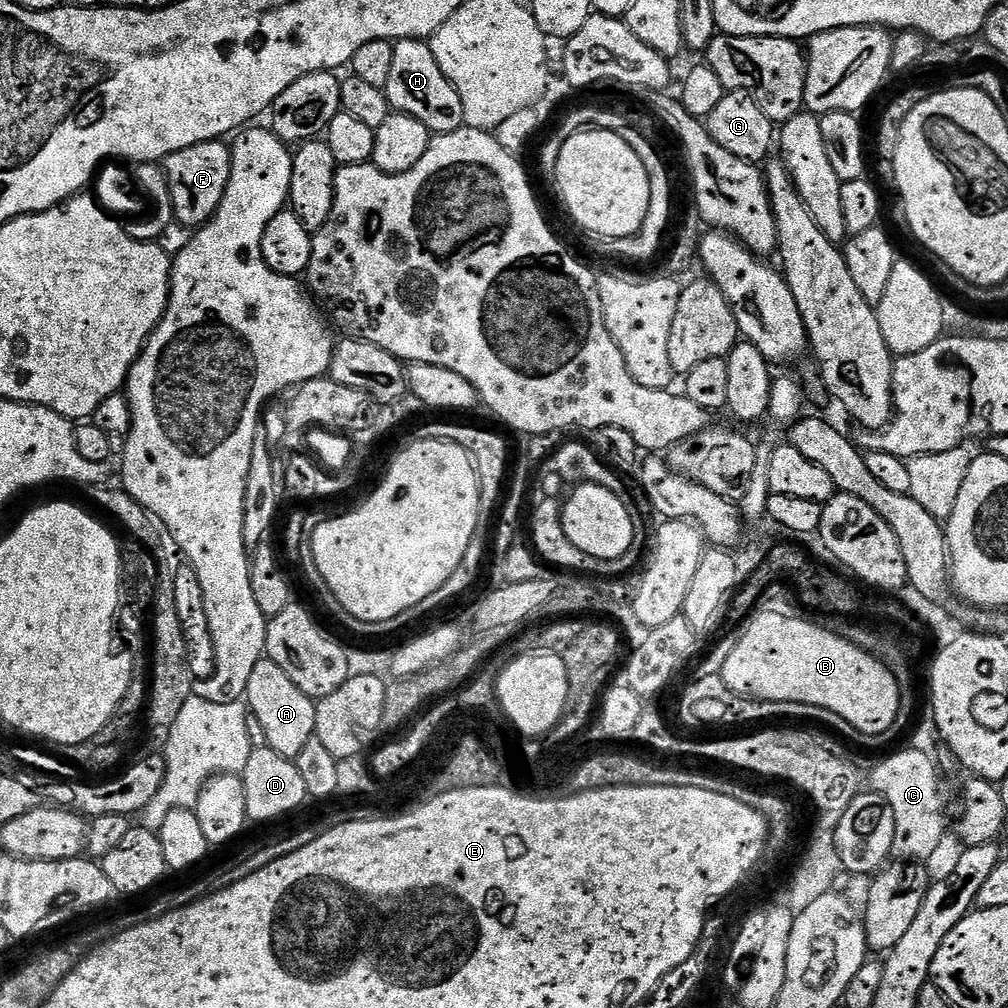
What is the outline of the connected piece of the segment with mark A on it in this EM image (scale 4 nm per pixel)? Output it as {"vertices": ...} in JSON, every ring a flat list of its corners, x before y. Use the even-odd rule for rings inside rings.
{"vertices":[[262,658,254,671,250,673,250,682,246,693,246,704,250,712,258,718,265,731,267,747,274,749,278,754,294,758,310,742,316,734,316,706,317,701,311,700,290,678,282,666,273,660]]}

